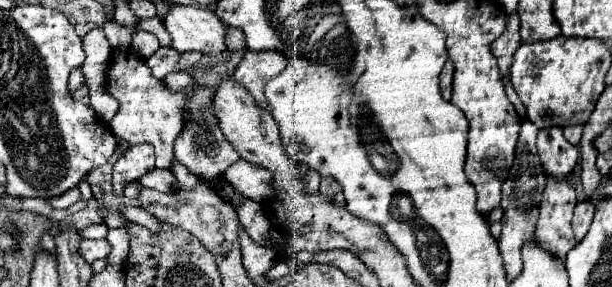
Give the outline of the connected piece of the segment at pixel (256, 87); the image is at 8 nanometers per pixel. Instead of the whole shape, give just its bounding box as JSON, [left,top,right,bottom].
[233,50,287,108]

